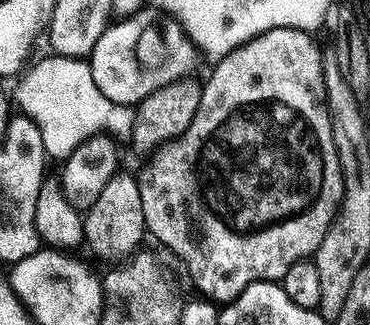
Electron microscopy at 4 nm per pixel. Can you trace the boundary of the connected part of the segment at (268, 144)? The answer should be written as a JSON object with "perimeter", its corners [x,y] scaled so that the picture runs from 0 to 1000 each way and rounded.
{"perimeter":[[[751,83],[735,95],[705,102],[692,120],[678,120],[668,132],[651,135],[649,145],[635,145],[603,182],[589,185],[578,197],[581,206],[570,218],[570,234],[559,243],[559,258],[549,255],[538,283],[538,320],[532,323],[532,348],[522,348],[522,372],[511,372],[511,385],[495,409],[481,415],[476,428],[459,428],[435,452],[422,452],[416,465],[405,468],[403,489],[408,505],[389,520],[386,529],[373,529],[370,548],[376,557],[376,591],[381,594],[381,643],[386,646],[386,680],[400,714],[408,711],[486,797],[489,806],[505,818],[505,846],[527,868],[527,883],[541,911],[554,920],[568,920],[584,938],[611,938],[635,920],[676,871],[716,871],[724,865],[762,862],[768,840],[781,828],[781,815],[792,815],[816,797],[841,797],[849,788],[854,766],[868,754],[868,742],[878,729],[878,717],[889,705],[889,692],[900,680],[900,668],[911,655],[911,643],[922,625],[927,603],[927,535],[922,532],[922,502],[911,483],[911,465],[900,446],[900,415],[895,397],[895,375],[884,348],[884,317],[873,308],[873,185],[878,178],[876,160],[862,160],[857,135],[841,123],[843,111],[824,95],[805,95],[803,89],[781,89],[778,83]]]}

